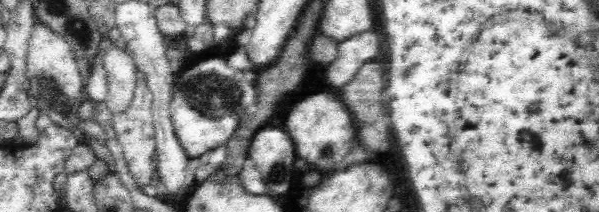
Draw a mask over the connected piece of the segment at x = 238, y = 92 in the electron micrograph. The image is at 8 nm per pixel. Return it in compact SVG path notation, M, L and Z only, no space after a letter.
M223 57L199 59L197 65L179 72L174 83L170 116L179 142L190 158L224 145L235 130L244 124L249 108L257 101L256 87L243 76L243 70L233 69Z

